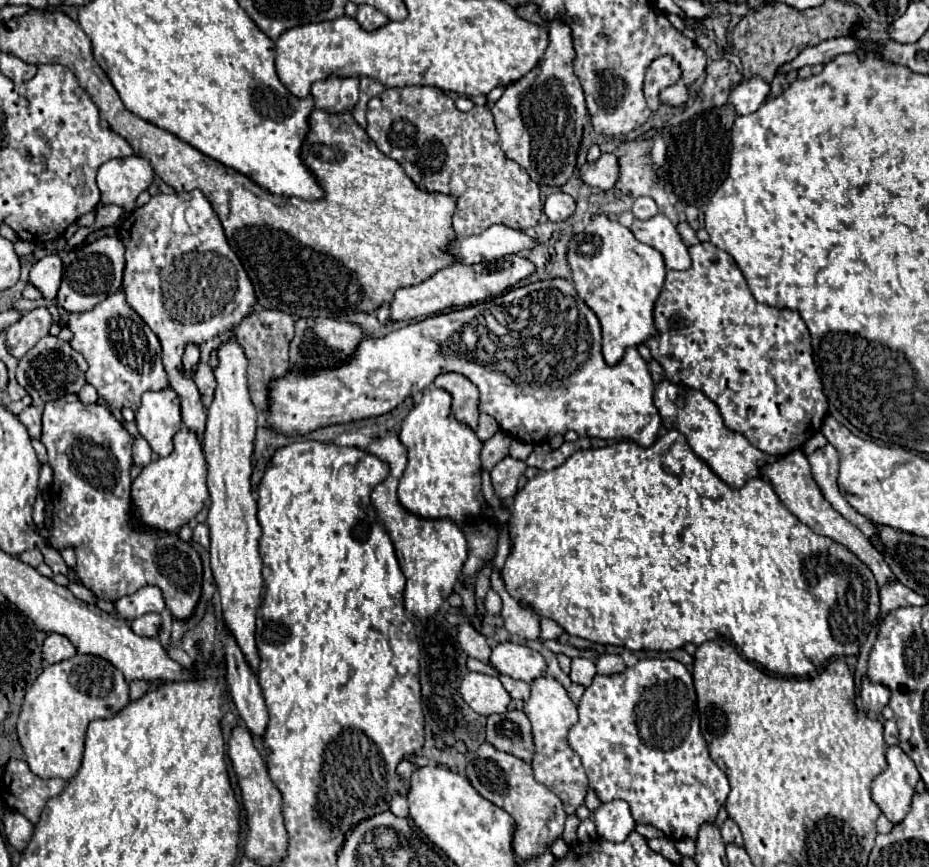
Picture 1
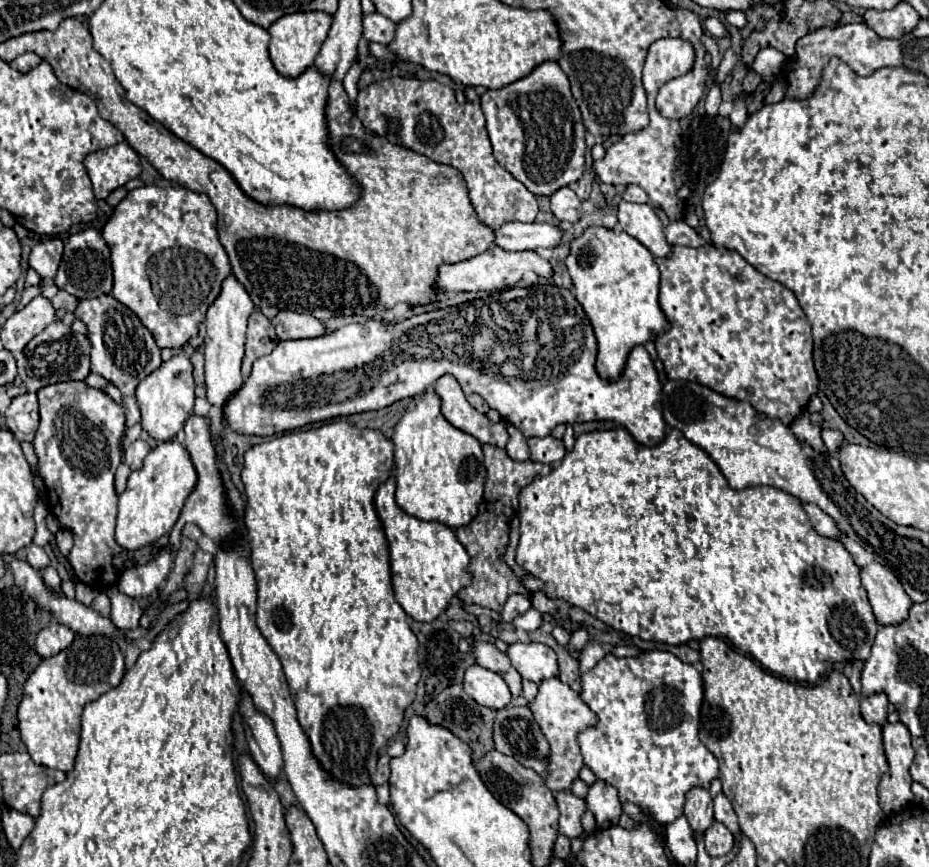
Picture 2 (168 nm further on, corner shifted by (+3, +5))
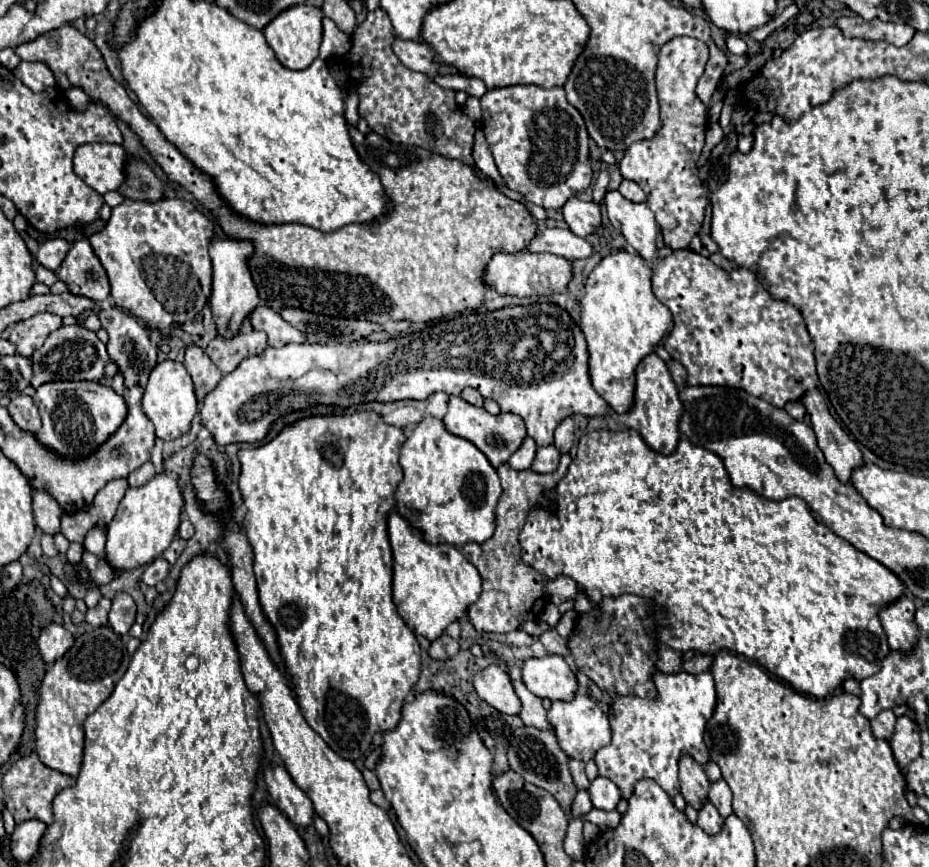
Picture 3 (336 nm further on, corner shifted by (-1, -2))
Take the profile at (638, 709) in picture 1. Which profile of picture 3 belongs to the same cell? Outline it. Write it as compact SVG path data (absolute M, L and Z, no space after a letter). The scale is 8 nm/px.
M654 671L652 673L652 683L656 685L656 697L638 697L638 695L610 695L612 703L604 705L604 713L610 719L612 727L612 741L610 745L604 745L596 751L596 765L602 777L608 777L614 781L622 793L622 799L630 799L634 785L640 779L652 779L656 781L668 795L674 799L680 793L680 781L678 781L678 761L682 755L690 755L694 761L698 761L702 767L710 761L708 749L704 745L704 729L706 721L714 713L716 705L716 691L714 691L714 679L710 671L702 671L698 675L690 675L686 671L680 673L662 673Z

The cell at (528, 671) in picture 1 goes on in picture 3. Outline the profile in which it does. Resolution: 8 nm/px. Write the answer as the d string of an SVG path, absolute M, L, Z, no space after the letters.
M560 655L526 659L522 663L522 681L534 695L548 697L550 701L568 701L578 689L576 675Z

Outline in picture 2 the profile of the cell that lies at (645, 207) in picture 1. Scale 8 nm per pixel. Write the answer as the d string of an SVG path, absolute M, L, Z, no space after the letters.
M628 184L626 190L624 190L624 194L622 194L622 198L628 200L628 202L640 202L640 204L648 200L646 192L640 186L636 186L636 184Z

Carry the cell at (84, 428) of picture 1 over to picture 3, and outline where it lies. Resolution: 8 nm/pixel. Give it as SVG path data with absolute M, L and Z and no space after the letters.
M56 381L40 385L36 389L34 403L42 417L42 429L36 439L44 449L70 461L90 457L120 429L128 415L124 399L116 395L112 387L104 387L96 381Z

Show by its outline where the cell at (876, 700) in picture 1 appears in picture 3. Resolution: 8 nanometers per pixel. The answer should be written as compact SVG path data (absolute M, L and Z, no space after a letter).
M886 709L886 711L880 711L870 723L872 723L872 733L876 739L890 739L894 731L896 715L890 709Z

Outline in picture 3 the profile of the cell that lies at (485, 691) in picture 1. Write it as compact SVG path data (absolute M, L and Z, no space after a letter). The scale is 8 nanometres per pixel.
M490 665L474 675L474 689L480 699L492 705L500 713L518 715L520 699L514 693L510 675L500 665Z

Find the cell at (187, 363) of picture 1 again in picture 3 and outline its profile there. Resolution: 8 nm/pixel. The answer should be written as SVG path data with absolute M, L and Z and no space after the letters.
M160 361L146 385L142 407L146 417L154 423L156 427L156 437L162 441L172 441L182 437L184 433L190 431L192 419L196 415L196 395L194 395L194 383L186 371L186 367L178 361Z

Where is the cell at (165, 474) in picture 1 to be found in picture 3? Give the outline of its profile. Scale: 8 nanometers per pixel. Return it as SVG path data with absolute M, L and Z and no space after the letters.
M166 471L158 473L142 487L128 489L118 507L116 517L108 525L106 555L108 555L110 567L134 569L158 559L162 551L168 549L168 545L172 543L178 531L182 507L184 507L184 499L182 499L180 483L178 479L170 477Z

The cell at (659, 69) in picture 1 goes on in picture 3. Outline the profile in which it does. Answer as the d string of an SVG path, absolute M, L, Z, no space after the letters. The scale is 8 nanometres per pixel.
M676 37L660 49L656 67L656 91L662 129L652 139L632 143L618 163L620 175L624 179L636 181L644 189L648 197L646 205L654 211L656 219L660 219L658 225L662 227L664 241L672 249L684 249L690 245L690 239L700 231L704 207L708 201L706 187L700 183L696 169L696 159L704 147L706 137L706 107L702 121L702 101L694 93L696 83L704 73L706 61L708 47L700 39Z

